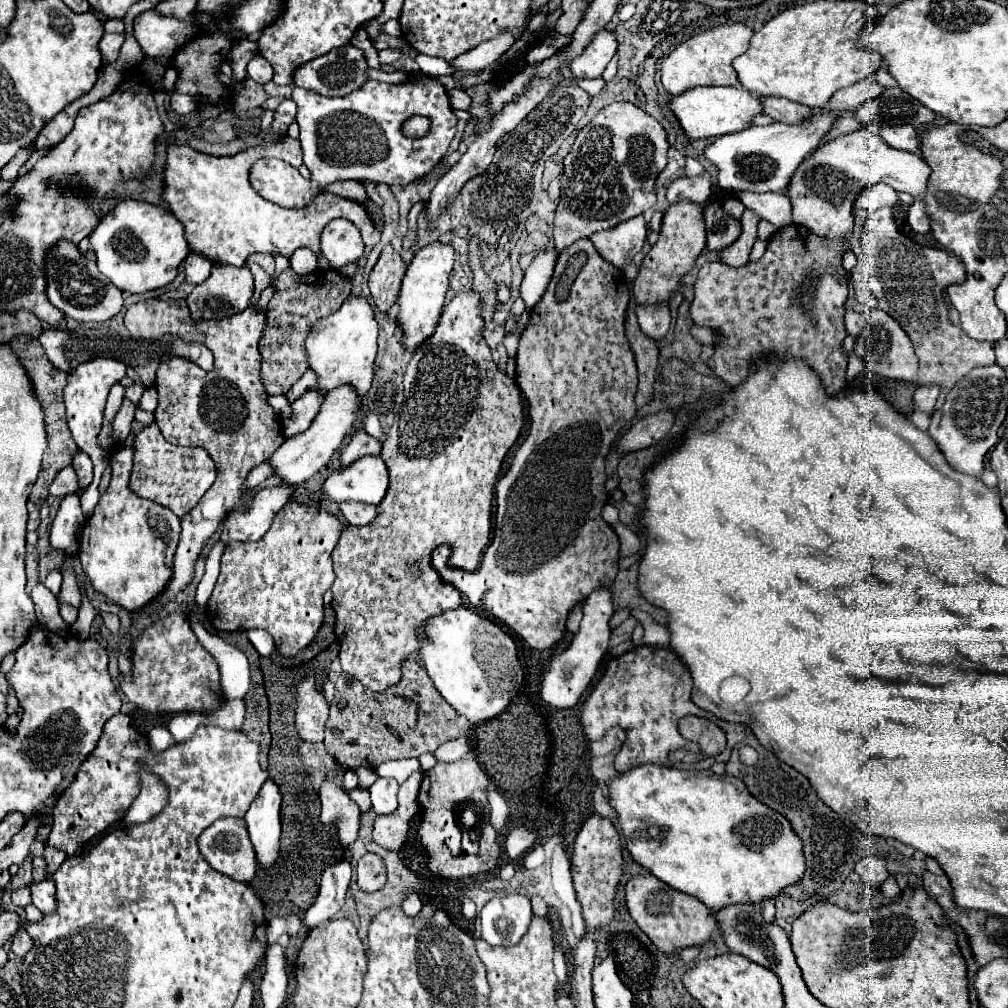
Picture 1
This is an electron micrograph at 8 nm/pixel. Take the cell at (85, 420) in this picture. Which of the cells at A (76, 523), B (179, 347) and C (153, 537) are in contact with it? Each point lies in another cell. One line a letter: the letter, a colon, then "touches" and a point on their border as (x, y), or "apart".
A: touches (81, 507)
B: touches (99, 357)
C: touches (94, 506)

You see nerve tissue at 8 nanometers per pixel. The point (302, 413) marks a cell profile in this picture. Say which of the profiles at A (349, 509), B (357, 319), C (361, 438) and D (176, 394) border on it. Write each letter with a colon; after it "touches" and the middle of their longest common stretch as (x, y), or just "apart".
A: apart
B: touches (320, 392)
C: apart
D: touches (281, 430)

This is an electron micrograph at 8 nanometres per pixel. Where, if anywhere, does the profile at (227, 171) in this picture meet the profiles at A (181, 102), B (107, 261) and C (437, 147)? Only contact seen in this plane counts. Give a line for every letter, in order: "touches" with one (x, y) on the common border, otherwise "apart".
A: apart
B: touches (185, 231)
C: touches (289, 207)

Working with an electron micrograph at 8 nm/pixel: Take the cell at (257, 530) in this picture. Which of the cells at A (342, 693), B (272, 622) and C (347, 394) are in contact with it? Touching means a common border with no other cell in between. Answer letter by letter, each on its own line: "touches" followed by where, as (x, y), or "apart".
A: apart
B: touches (265, 533)
C: touches (287, 484)

